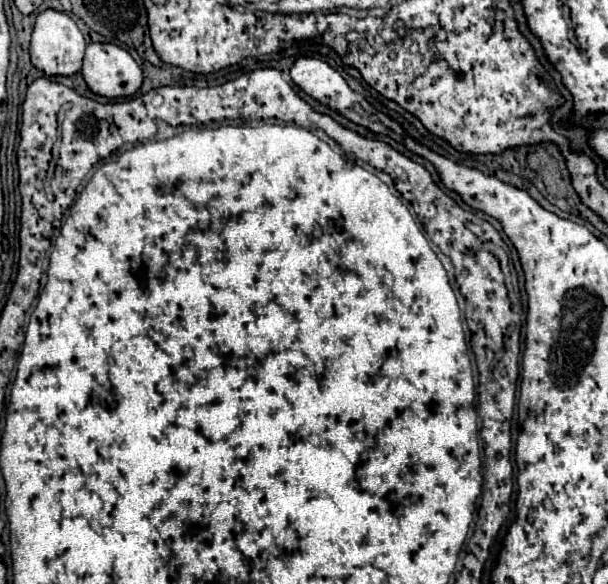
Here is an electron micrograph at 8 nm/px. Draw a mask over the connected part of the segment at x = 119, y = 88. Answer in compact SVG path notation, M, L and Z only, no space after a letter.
M89 43L81 73L93 93L109 99L137 93L143 81L135 59L113 43Z

